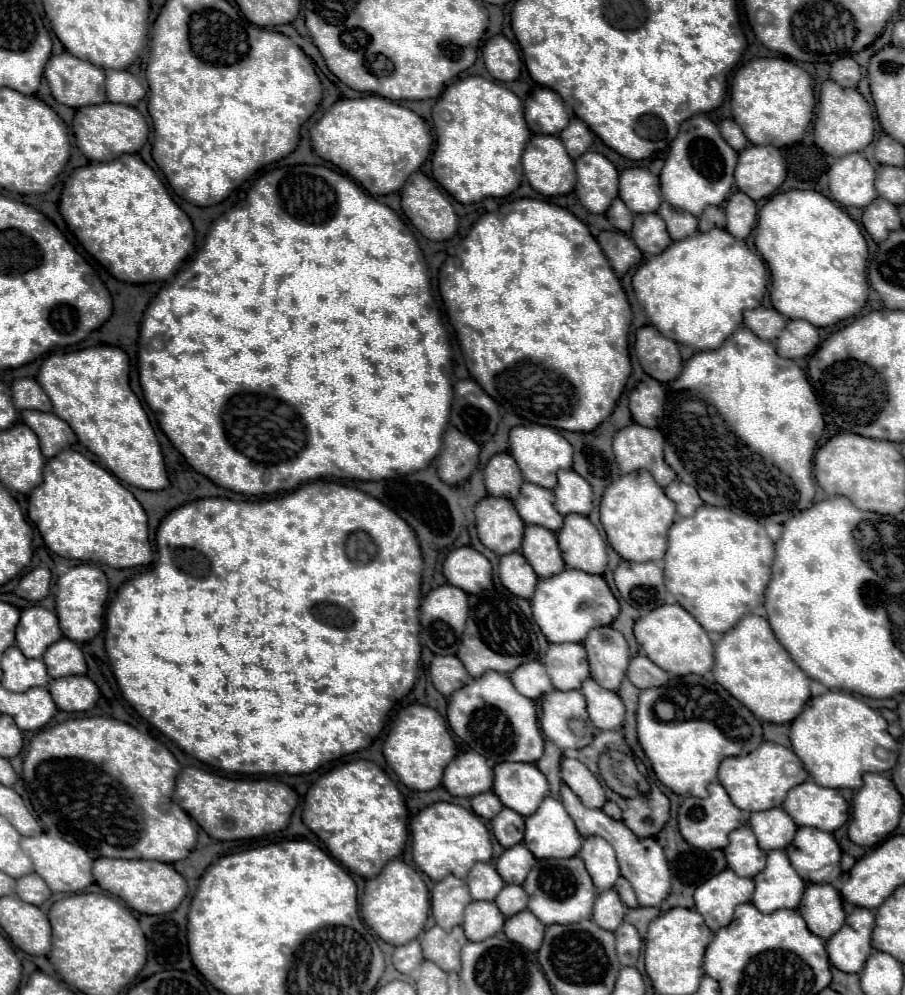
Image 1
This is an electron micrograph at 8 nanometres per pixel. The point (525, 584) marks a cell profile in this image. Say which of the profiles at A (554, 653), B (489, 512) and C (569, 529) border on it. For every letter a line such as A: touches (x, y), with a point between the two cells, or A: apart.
A: apart
B: touches (510, 552)
C: apart

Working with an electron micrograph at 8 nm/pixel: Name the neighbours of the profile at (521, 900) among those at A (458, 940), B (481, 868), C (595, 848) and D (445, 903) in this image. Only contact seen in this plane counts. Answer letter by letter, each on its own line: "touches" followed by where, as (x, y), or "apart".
A: apart
B: touches (499, 892)
C: apart
D: apart

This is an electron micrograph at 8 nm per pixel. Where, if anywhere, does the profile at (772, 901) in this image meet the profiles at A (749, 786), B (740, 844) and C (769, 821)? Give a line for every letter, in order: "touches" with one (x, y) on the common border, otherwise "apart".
A: apart
B: touches (763, 868)
C: touches (775, 849)

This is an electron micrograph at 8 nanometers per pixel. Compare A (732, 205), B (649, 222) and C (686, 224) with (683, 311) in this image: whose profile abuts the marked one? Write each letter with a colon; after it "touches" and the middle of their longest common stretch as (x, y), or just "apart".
A: touches (733, 235)
B: touches (661, 252)
C: touches (685, 237)

